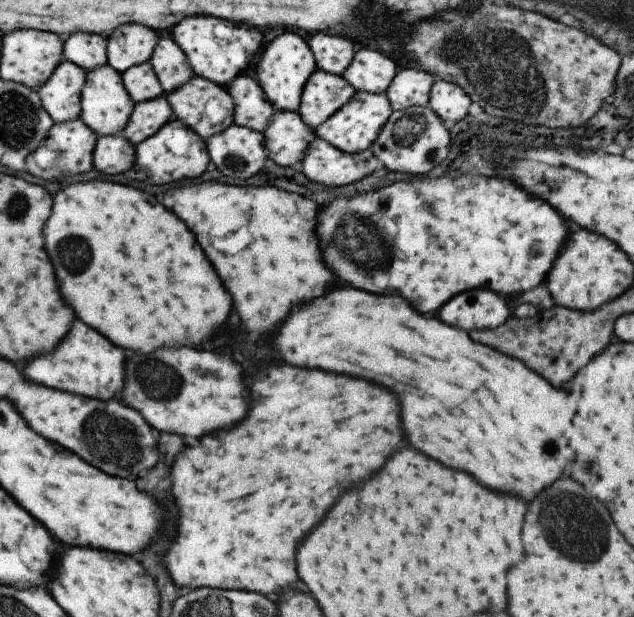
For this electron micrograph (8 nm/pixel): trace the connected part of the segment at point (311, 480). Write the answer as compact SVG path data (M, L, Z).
M277 365L269 369L255 369L251 373L251 379L247 375L247 383L251 383L251 395L253 395L253 407L251 413L247 415L245 421L241 421L235 429L229 431L219 431L213 435L205 435L201 441L201 447L193 447L189 451L183 451L173 465L173 495L177 497L179 513L181 513L181 525L179 525L179 537L175 545L169 549L165 557L165 565L181 587L219 587L219 589L247 589L247 591L257 591L257 593L281 593L285 589L299 589L307 593L309 589L299 579L295 567L295 555L297 546L303 537L325 518L325 513L333 508L335 501L351 489L353 485L365 481L385 465L385 461L399 449L405 447L403 441L403 428L401 425L401 413L399 413L399 400L394 393L388 389L354 379L348 375L337 375L319 370L301 369L299 367L289 367L289 365Z

